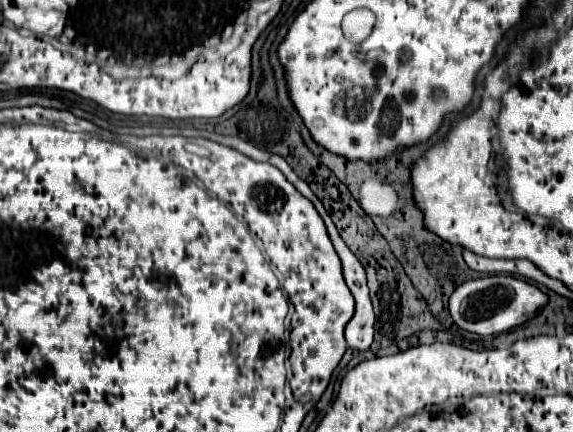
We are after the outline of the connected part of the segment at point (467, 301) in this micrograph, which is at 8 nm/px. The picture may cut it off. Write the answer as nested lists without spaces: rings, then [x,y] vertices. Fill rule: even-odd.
[[[495,274],[495,276],[485,276],[485,278],[469,280],[467,284],[461,284],[451,294],[449,314],[459,328],[479,336],[491,336],[525,324],[545,304],[547,304],[547,296],[537,286],[509,274]]]

